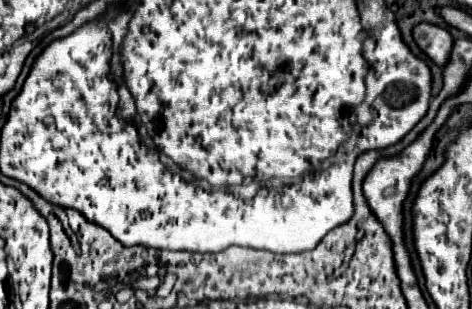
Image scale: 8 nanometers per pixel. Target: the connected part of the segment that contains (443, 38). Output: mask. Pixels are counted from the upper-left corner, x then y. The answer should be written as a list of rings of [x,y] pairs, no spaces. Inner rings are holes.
[[[418,23],[412,27],[412,37],[420,51],[424,51],[436,65],[442,67],[442,63],[446,63],[446,57],[450,57],[452,35],[444,27],[432,23]]]

